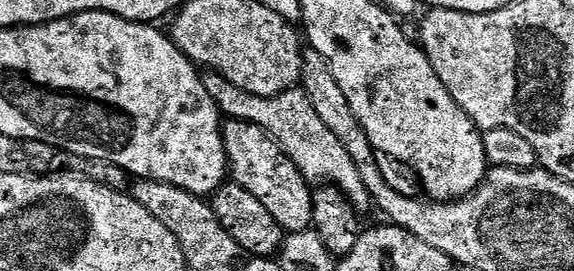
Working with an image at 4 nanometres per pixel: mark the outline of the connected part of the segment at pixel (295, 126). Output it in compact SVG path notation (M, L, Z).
M212 71L203 76L203 85L224 117L256 124L265 130L267 136L273 137L279 149L297 166L297 170L301 170L308 184L339 188L357 213L372 211L371 195L369 190L365 190L365 182L361 182L361 174L357 174L357 166L353 166L353 158L345 154L345 146L341 146L341 141L329 131L329 126L321 122L306 92L294 87L276 96L249 94L249 90L233 86L233 82Z

